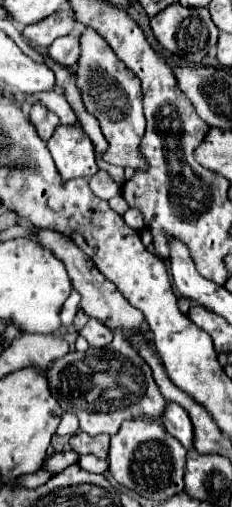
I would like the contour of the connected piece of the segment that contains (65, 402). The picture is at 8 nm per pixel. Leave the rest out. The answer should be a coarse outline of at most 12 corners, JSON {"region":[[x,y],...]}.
{"region":[[123,329],[53,361],[49,385],[87,435],[161,419],[149,365]]}

